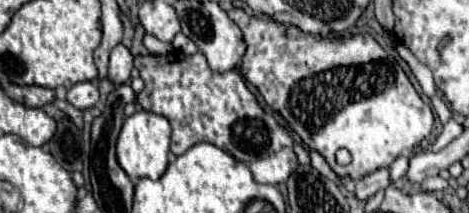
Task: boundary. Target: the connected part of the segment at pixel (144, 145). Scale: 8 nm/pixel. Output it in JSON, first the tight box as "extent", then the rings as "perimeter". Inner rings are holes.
{"extent":[118,111,170,179],"perimeter":[[[136,111],[132,117],[124,121],[124,127],[118,137],[118,161],[122,169],[128,173],[130,179],[160,179],[168,167],[168,153],[170,153],[170,123],[166,117],[150,113],[150,111]]]}

